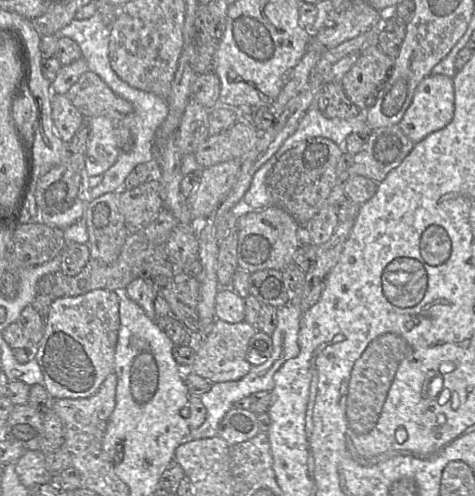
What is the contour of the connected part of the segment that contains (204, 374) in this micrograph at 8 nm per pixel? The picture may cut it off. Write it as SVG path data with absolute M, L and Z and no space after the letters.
M216 318L212 330L205 337L200 333L190 334L187 345L194 349L195 359L190 369L186 370L191 370L212 384L241 379L252 368L246 360L246 353L249 340L256 333L255 325L245 321L231 324Z

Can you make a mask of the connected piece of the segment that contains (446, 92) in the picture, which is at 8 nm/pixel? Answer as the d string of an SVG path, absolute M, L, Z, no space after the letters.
M430 74L418 85L412 103L398 126L403 134L416 144L430 134L445 128L452 121L454 110L455 94L453 78L439 74Z

